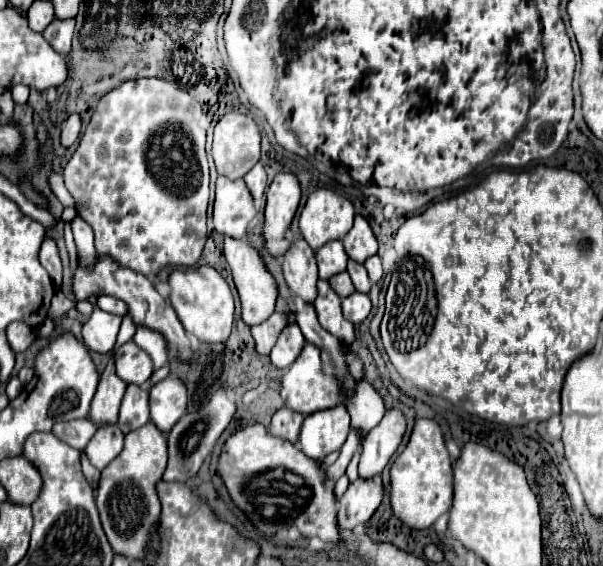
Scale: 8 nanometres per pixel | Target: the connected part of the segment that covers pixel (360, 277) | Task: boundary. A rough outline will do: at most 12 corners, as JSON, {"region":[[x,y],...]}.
{"region":[[350,259],[346,271],[358,291],[368,293],[372,283],[366,267]]}

